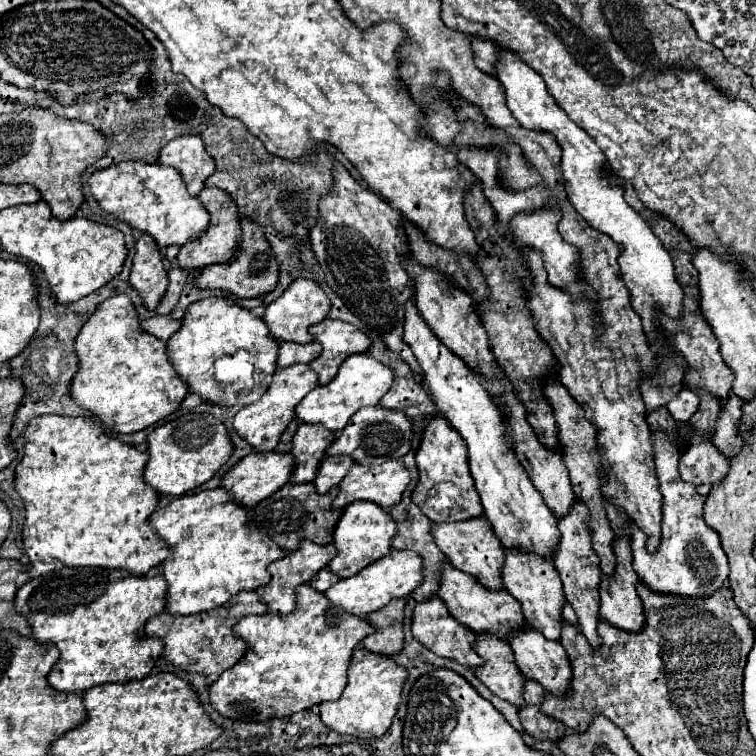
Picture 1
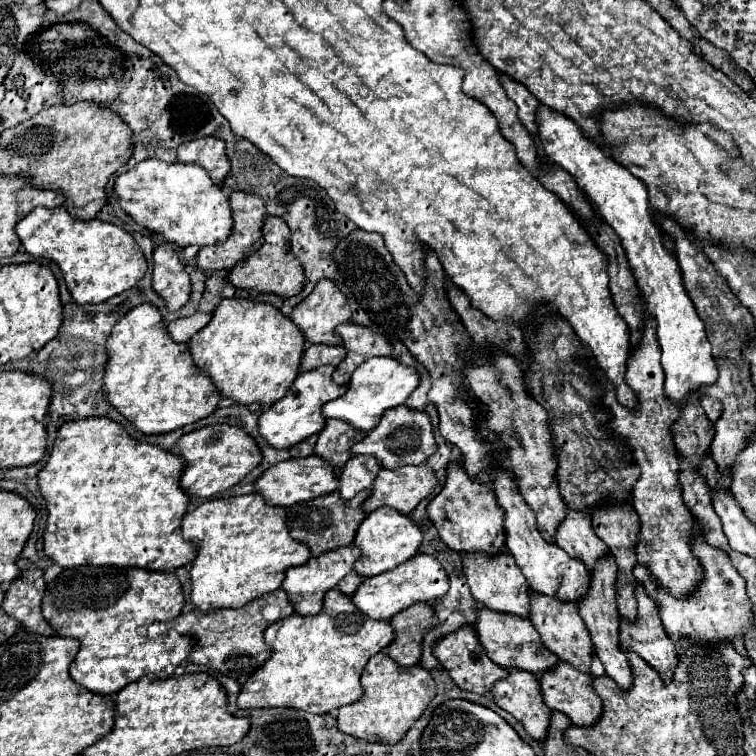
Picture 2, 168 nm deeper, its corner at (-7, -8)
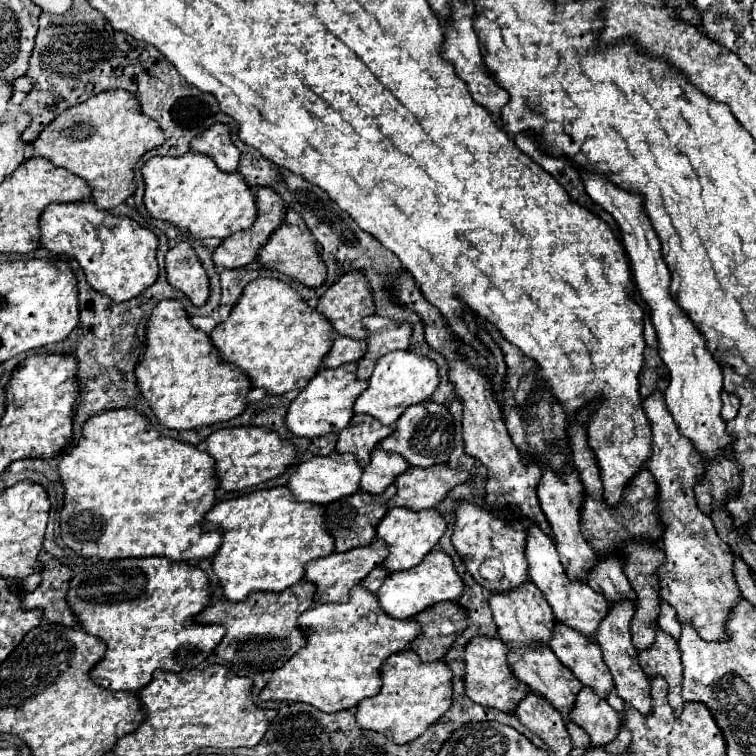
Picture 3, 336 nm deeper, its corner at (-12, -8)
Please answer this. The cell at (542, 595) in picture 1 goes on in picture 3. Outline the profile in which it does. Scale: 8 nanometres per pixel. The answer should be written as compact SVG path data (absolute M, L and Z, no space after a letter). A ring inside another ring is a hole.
M556 621L548 645L556 653L556 657L568 669L572 669L582 685L592 687L602 699L608 695L610 689L614 689L612 675L602 661L602 651L598 643L586 639L584 635L580 635L580 631Z

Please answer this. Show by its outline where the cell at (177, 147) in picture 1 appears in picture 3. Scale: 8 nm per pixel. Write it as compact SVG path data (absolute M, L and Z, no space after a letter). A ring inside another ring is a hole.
M216 123L198 137L194 137L190 143L190 151L208 155L220 171L234 173L238 169L240 151L234 147L230 139L230 127L224 123Z

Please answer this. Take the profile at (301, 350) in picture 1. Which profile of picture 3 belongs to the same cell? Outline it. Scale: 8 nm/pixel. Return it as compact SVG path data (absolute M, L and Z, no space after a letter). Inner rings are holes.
M336 335L328 355L324 357L322 367L328 369L328 367L340 367L344 363L356 363L364 353L366 353L366 341L354 341Z

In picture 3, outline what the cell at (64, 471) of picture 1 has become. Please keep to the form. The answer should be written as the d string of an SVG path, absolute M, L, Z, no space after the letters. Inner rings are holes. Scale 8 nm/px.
M104 411L84 423L78 445L60 459L64 507L60 511L62 541L82 557L166 557L172 561L208 559L220 547L220 531L204 523L204 513L216 501L212 457L194 445L162 437L138 411Z

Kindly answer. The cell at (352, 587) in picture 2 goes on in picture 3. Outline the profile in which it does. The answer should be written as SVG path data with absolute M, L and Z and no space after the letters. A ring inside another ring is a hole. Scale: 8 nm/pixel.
M376 567L374 571L370 571L370 573L360 581L360 587L376 593L376 591L380 589L380 585L382 585L382 581L384 581L386 575L388 575L388 571L384 571L382 567Z

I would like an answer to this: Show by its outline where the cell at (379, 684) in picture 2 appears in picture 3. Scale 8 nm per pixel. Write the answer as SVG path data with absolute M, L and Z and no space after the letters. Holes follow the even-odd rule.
M410 649L390 655L380 667L380 693L368 697L356 707L356 725L386 735L394 743L410 743L418 739L430 723L440 719L452 705L452 671L444 661L420 663Z

